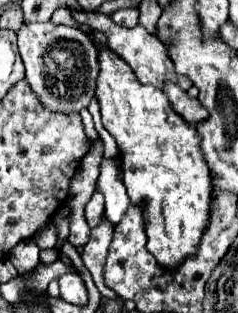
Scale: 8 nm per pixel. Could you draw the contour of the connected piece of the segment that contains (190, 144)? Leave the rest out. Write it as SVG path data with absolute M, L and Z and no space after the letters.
M100 44L98 48L98 62L100 62L100 74L96 78L94 98L100 104L104 128L116 138L116 144L122 152L124 186L128 198L132 200L132 204L140 204L142 196L146 196L146 206L142 210L142 216L146 220L148 252L158 260L160 266L174 270L184 262L186 256L198 250L200 238L210 218L212 182L210 182L208 164L200 154L200 136L196 134L194 124L188 124L180 114L176 114L176 110L172 110L168 96L160 88L140 84L136 74L132 74L132 68L120 56L112 54L112 50L106 44Z

